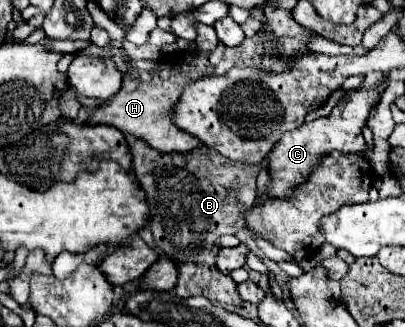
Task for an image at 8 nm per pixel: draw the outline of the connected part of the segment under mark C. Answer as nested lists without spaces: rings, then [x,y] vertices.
[[[368,74],[364,78],[362,88],[358,88],[350,98],[344,98],[330,116],[318,118],[312,122],[304,122],[300,128],[284,134],[280,142],[274,146],[274,150],[268,154],[268,172],[270,172],[270,182],[266,186],[266,198],[290,198],[296,186],[304,184],[310,176],[310,172],[320,164],[322,156],[328,156],[332,152],[342,152],[342,154],[358,154],[364,152],[364,138],[362,138],[362,128],[366,126],[368,118],[366,112],[370,112],[372,102],[380,98],[380,90],[376,84],[380,80],[388,80],[386,74]]]

